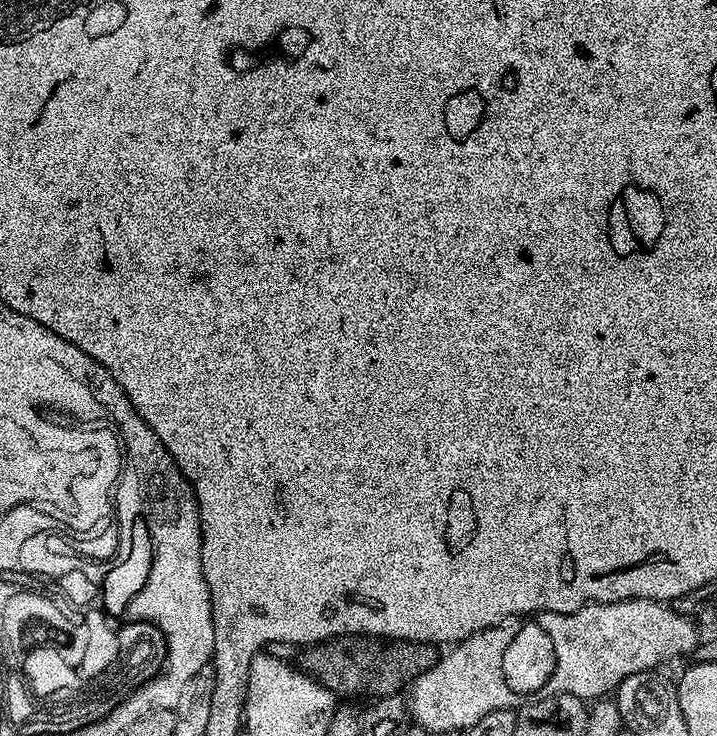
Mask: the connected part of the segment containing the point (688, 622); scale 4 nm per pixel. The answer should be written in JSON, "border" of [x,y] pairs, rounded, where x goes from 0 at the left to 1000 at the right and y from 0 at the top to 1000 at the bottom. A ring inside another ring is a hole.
{"border":[[[869,815],[861,821],[816,821],[805,832],[750,832],[745,842],[756,863],[770,879],[770,913],[760,916],[752,925],[752,935],[762,938],[762,944],[777,946],[781,940],[801,943],[816,954],[830,954],[858,942],[865,928],[879,916],[907,913],[919,909],[921,902],[948,891],[953,886],[969,887],[969,841],[946,834],[930,819],[918,815]]]}

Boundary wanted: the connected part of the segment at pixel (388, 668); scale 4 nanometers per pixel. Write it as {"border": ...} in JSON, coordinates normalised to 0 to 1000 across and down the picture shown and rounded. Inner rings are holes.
{"border":[[[476,867],[471,870],[455,870],[445,878],[430,878],[416,898],[418,912],[441,924],[450,935],[457,935],[470,947],[478,946],[550,946],[562,942],[594,910],[600,910],[611,895],[611,886],[604,876],[579,875],[570,870],[544,870],[534,867]]]}

